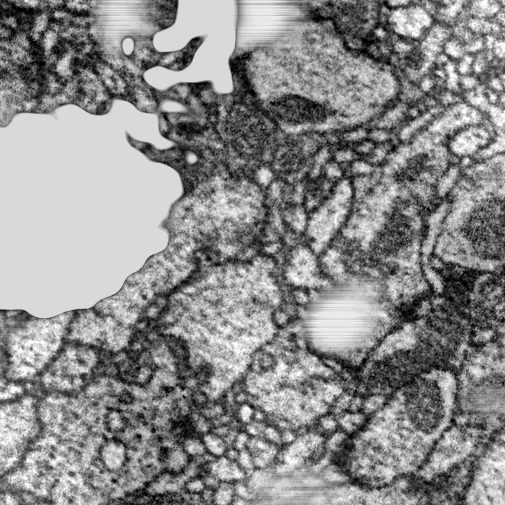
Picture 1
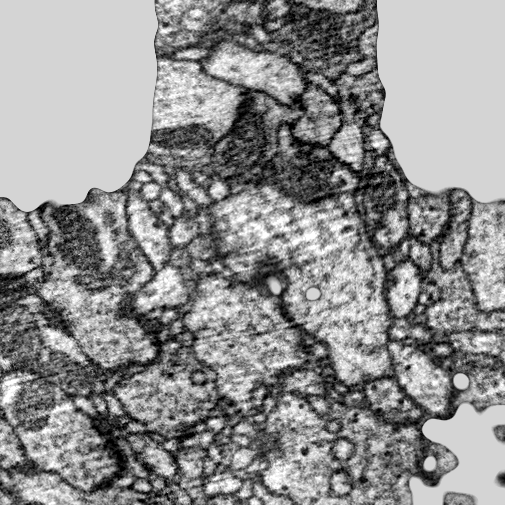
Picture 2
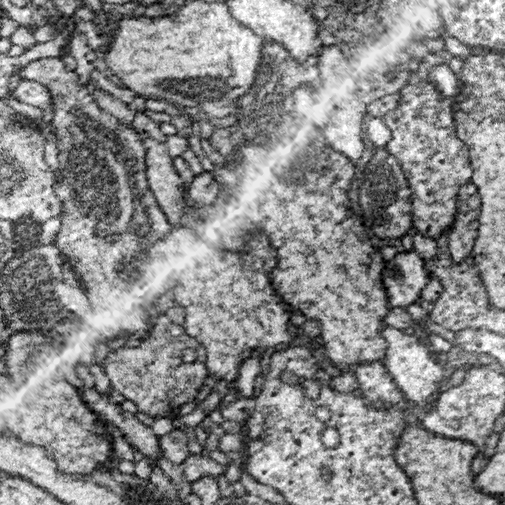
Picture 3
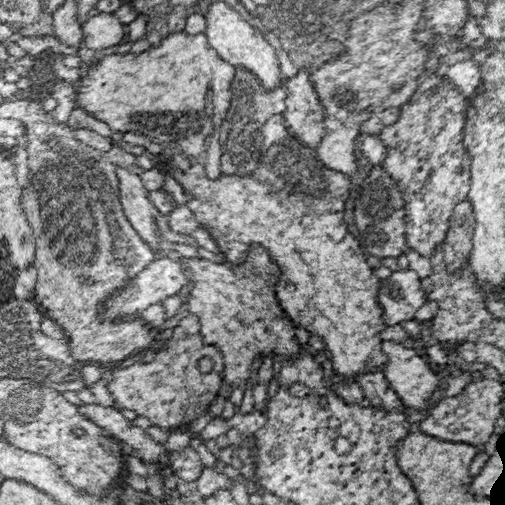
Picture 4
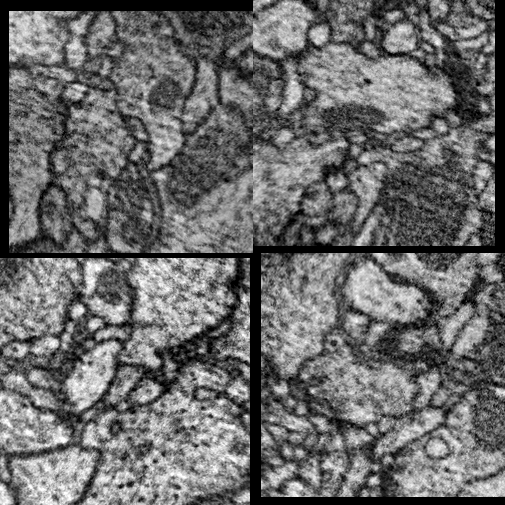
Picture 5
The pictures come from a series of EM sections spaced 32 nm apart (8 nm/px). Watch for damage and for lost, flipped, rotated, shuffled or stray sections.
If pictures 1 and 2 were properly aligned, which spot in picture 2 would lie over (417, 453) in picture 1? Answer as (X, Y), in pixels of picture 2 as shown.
(39, 449)

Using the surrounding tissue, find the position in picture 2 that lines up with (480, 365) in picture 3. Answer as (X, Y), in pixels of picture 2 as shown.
(481, 366)

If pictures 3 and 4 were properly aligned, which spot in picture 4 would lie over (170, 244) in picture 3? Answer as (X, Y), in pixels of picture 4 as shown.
(157, 272)

